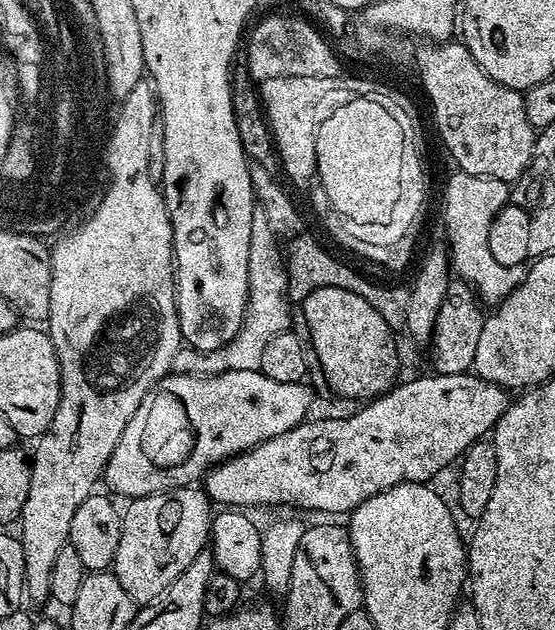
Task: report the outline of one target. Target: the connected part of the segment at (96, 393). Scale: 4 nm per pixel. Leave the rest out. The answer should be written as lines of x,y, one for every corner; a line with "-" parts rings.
144,81
133,85
129,97
119,104
119,116
115,119
115,128
111,131
111,140
107,143
107,171
111,180
107,183
107,192
103,200
95,207
95,212
76,229
67,235
51,251
51,288
49,289
49,313
45,320
45,330
53,341
53,349
57,353
59,372
61,373
61,397
57,405
57,413
53,413
53,421
44,435
39,436
34,444
35,455
31,459
31,480
29,481
29,497
25,497
21,524
23,523
23,556
25,557
25,577
23,585
28,600
35,603
48,602
51,599
49,581
53,577
53,564
57,562
57,553
68,546
69,525
73,525
73,513
77,513
77,505
85,501
96,490
95,482
104,478
107,462
117,449
117,441
121,441
121,433
125,433
125,425
129,425
129,417
137,413
137,405
149,393
152,387
165,378
174,368
179,358
179,349
183,343
183,334
179,328
177,317
177,301
175,300
175,250
173,249
173,233
167,206
163,200
163,192
149,177
149,133
157,125
157,92
150,82

